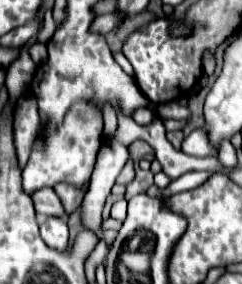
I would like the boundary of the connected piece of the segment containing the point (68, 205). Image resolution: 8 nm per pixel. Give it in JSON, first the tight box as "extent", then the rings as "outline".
{"extent":[55,184,85,218],"outline":[[[57,184],[55,186],[55,192],[63,204],[63,210],[65,210],[65,218],[69,218],[81,204],[83,196],[85,196],[85,190],[77,190],[75,186],[65,186],[65,184]]]}

